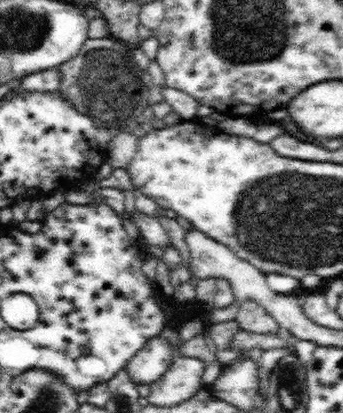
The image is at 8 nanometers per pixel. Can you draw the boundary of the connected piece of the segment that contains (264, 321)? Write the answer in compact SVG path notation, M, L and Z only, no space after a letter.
M246 299L242 301L239 308L235 321L238 322L240 329L256 333L278 333L280 330L276 320L260 306L260 303Z

